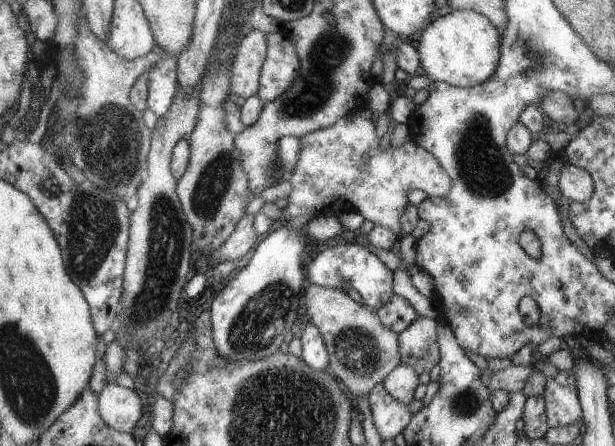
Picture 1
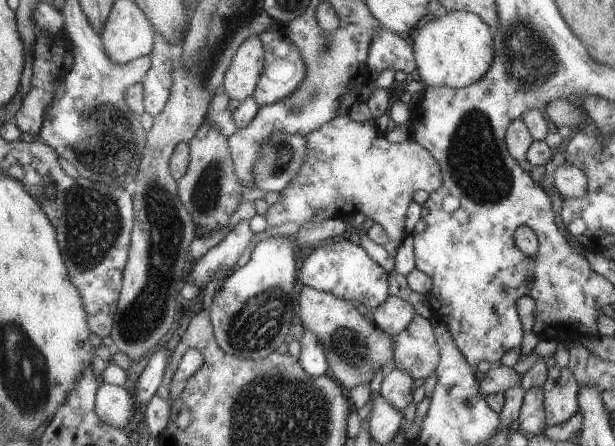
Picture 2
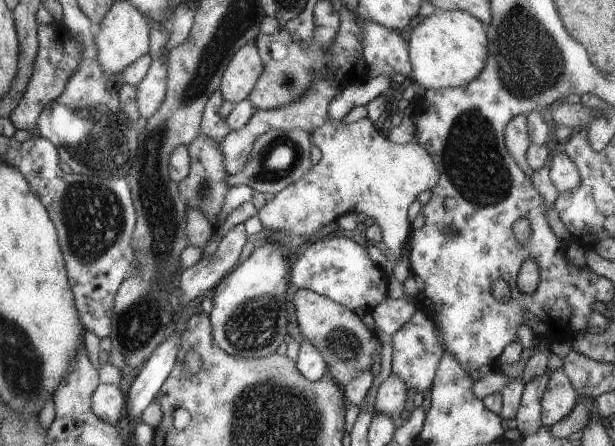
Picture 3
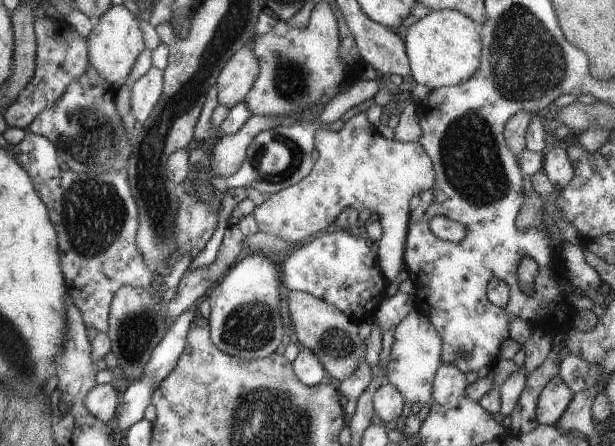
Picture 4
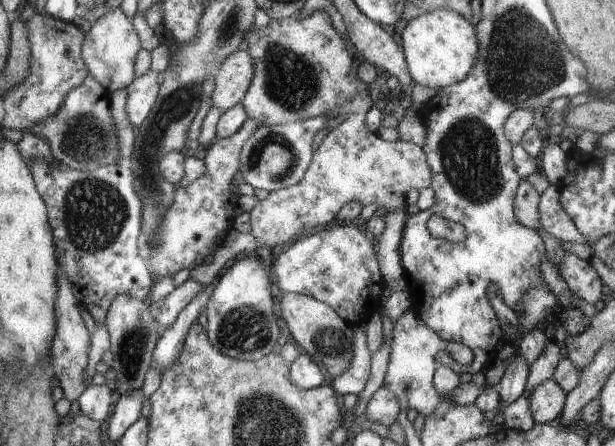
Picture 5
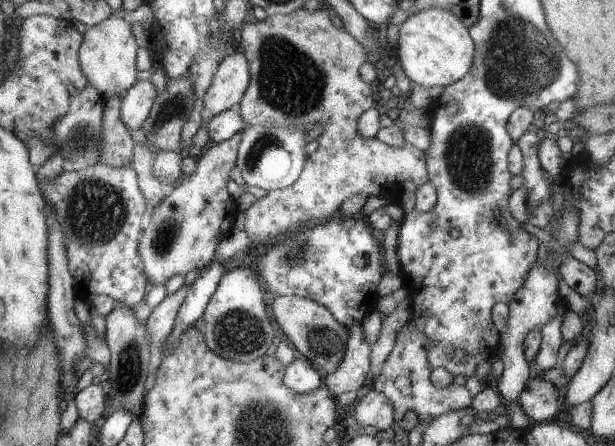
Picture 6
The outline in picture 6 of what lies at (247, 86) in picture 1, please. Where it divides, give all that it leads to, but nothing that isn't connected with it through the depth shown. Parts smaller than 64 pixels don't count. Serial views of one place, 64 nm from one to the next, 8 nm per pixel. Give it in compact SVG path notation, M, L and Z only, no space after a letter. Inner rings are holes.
M236 48L229 52L214 70L211 84L207 87L202 100L205 114L216 115L237 106L249 79L247 59L241 50Z

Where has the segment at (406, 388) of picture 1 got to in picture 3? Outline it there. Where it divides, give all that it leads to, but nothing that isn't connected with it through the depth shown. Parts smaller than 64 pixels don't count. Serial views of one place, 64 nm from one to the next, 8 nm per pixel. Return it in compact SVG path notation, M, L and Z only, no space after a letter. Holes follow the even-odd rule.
M390 374L377 388L374 410L398 419L399 413L405 408L406 391L403 379Z

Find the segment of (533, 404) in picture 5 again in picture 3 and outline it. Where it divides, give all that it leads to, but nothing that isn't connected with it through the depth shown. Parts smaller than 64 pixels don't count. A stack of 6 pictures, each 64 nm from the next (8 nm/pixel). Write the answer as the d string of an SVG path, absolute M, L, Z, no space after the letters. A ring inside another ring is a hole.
M554 364L540 400L542 424L550 427L559 422L576 405L577 397L561 365Z

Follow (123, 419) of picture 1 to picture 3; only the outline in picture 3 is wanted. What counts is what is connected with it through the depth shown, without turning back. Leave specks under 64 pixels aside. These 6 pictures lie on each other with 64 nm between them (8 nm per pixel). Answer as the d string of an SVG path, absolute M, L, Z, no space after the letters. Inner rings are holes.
M101 384L91 395L91 410L103 422L114 425L126 412L126 396L117 385Z

